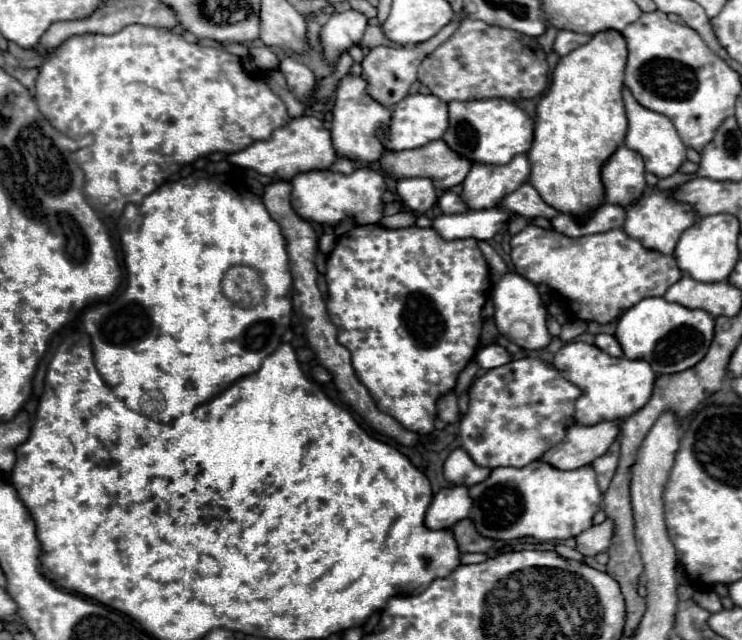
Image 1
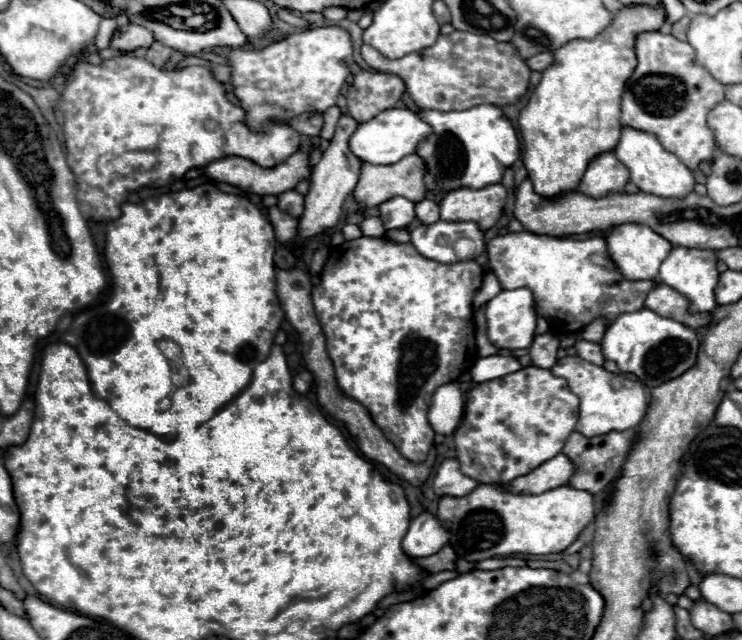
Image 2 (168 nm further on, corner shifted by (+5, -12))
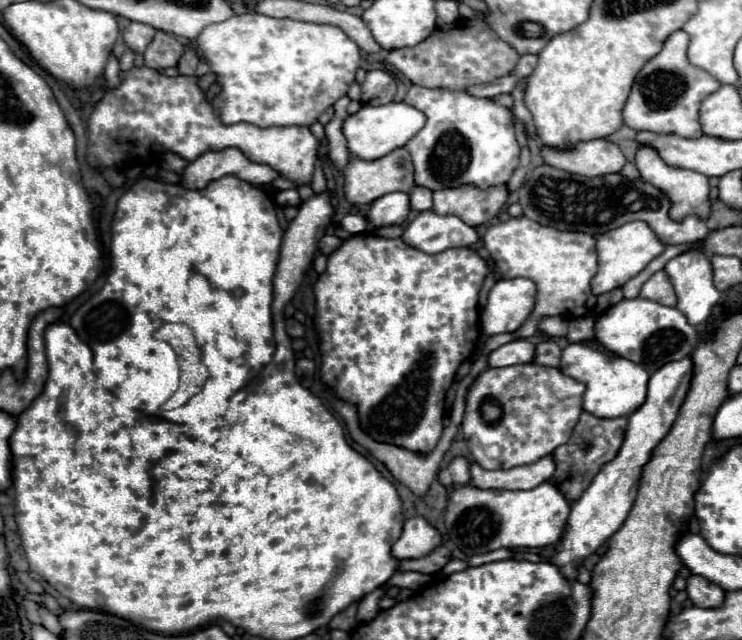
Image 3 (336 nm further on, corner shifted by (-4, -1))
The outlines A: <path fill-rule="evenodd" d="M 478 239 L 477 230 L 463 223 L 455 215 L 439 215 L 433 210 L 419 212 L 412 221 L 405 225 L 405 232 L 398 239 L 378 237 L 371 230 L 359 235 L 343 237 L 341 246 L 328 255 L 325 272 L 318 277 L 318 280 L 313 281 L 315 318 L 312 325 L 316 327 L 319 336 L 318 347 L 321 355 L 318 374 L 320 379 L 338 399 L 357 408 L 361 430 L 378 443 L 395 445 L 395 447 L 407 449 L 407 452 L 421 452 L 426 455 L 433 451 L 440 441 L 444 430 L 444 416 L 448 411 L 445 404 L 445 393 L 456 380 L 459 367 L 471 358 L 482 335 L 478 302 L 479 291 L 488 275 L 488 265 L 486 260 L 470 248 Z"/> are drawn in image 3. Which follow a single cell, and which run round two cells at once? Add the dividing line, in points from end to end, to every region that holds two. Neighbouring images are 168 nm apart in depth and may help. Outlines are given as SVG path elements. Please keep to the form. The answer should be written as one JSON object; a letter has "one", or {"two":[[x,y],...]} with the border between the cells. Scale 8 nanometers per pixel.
{"A":{"two":[[399,238],[411,247],[429,253],[460,246],[469,248]]}}

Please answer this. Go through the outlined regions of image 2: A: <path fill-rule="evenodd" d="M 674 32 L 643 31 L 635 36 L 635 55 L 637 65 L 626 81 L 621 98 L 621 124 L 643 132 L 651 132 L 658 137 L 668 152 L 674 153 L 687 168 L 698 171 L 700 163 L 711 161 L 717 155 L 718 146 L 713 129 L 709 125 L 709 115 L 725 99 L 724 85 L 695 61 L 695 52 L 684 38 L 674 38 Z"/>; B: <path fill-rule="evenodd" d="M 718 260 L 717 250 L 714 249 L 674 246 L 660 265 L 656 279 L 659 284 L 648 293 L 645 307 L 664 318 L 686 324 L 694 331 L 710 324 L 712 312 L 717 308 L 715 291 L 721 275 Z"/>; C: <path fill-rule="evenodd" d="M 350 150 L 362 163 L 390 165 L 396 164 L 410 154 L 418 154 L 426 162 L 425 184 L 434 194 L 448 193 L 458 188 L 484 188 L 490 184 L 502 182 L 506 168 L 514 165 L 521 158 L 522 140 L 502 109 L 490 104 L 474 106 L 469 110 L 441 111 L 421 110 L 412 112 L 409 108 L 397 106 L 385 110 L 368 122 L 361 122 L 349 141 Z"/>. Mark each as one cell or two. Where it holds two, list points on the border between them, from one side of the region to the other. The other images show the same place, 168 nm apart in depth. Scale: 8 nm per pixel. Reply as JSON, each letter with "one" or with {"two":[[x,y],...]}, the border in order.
{"A":"one","B":{"two":[[659,283],[663,282],[679,291],[694,311],[711,312]]},"C":{"two":[[417,112],[431,126],[432,131],[417,146],[415,152]]}}

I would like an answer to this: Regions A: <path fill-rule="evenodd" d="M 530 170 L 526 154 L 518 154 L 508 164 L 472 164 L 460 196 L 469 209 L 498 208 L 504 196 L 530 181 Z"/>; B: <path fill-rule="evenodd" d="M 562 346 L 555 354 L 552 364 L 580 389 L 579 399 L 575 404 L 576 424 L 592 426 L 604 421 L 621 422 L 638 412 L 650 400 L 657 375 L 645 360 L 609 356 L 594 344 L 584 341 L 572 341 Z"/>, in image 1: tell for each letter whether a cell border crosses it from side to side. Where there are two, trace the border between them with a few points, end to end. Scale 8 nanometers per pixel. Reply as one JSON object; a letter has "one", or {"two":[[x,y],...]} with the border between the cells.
{"A":"one","B":"one"}

